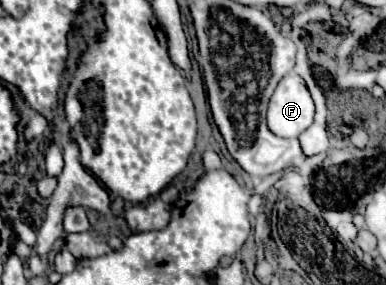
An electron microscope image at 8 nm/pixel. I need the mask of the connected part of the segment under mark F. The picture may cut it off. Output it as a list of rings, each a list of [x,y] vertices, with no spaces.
[[[295,72],[287,74],[269,100],[269,130],[281,138],[297,138],[313,124],[313,116],[315,104],[305,80]]]

